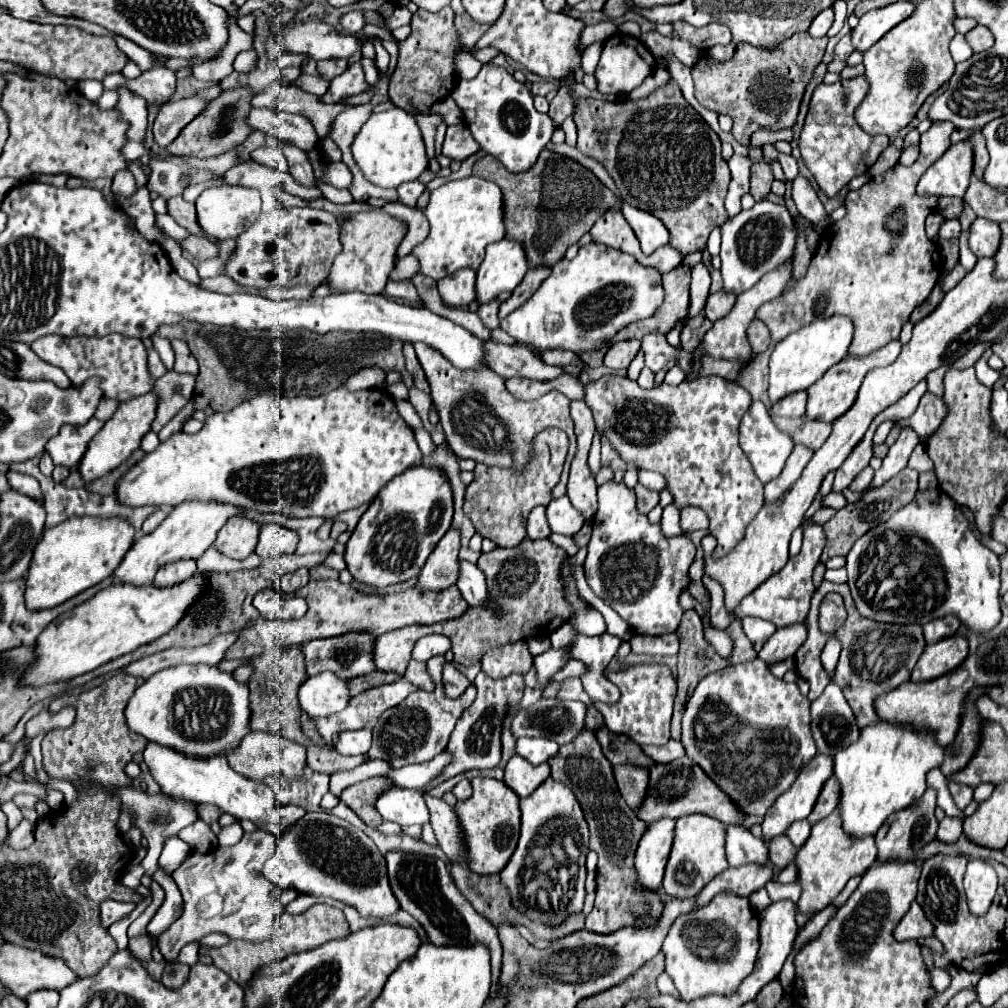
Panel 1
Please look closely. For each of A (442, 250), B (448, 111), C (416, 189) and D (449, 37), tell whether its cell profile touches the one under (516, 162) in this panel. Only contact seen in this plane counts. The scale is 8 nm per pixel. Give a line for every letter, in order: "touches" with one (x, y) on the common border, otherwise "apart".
A: apart
B: touches (458, 107)
C: apart
D: touches (455, 87)

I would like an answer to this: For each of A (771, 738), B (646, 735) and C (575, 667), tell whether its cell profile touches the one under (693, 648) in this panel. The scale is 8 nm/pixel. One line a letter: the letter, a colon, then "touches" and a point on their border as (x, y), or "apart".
A: touches (699, 683)
B: touches (676, 688)
C: apart

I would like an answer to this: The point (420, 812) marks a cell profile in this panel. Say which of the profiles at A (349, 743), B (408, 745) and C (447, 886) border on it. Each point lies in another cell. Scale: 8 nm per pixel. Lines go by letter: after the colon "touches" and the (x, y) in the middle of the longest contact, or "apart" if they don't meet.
A: apart
B: apart
C: apart

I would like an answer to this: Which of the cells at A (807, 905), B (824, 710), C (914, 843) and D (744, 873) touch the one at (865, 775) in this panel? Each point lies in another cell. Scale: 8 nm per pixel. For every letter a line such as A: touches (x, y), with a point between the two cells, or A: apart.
A: touches (845, 831)
B: touches (848, 744)
C: touches (899, 811)
D: apart

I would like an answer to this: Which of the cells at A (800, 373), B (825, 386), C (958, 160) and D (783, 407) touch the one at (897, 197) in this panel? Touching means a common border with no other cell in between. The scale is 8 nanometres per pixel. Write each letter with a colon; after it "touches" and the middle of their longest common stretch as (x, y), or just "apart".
A: touches (837, 315)
B: touches (874, 350)
C: touches (924, 173)
D: apart

